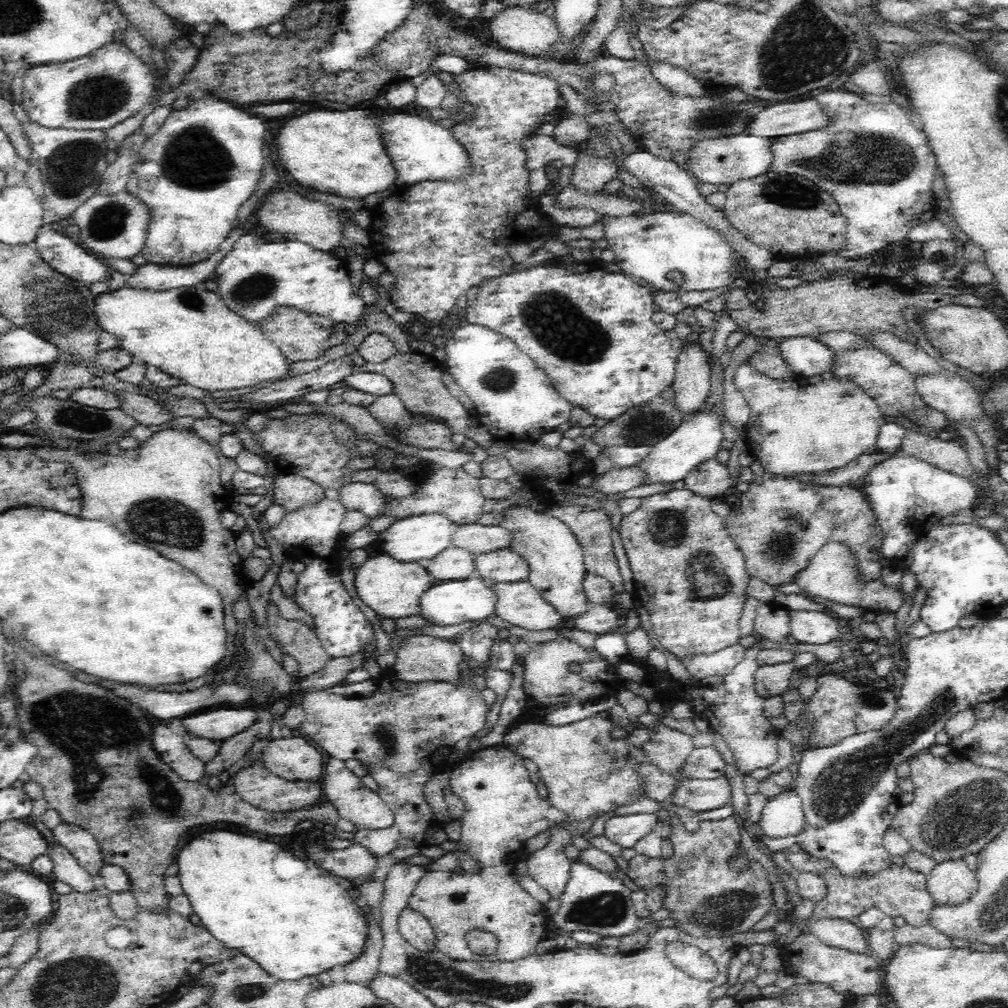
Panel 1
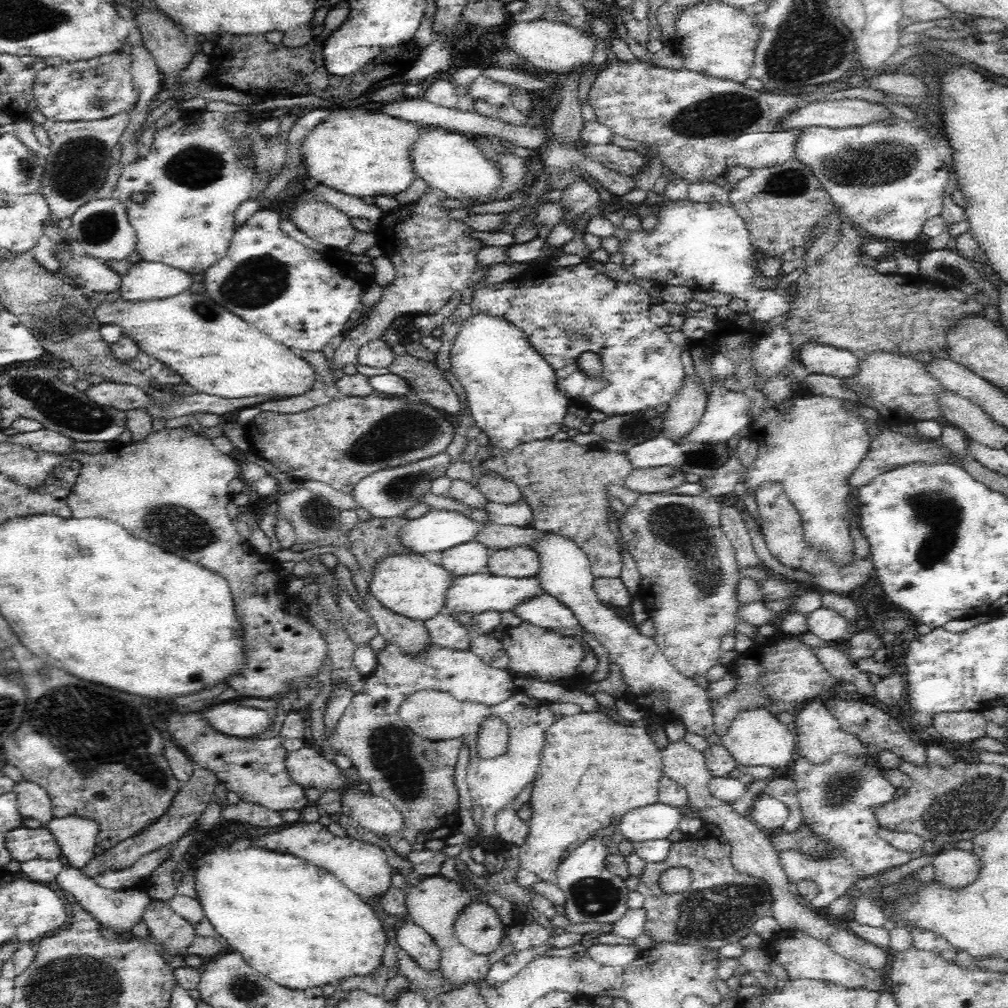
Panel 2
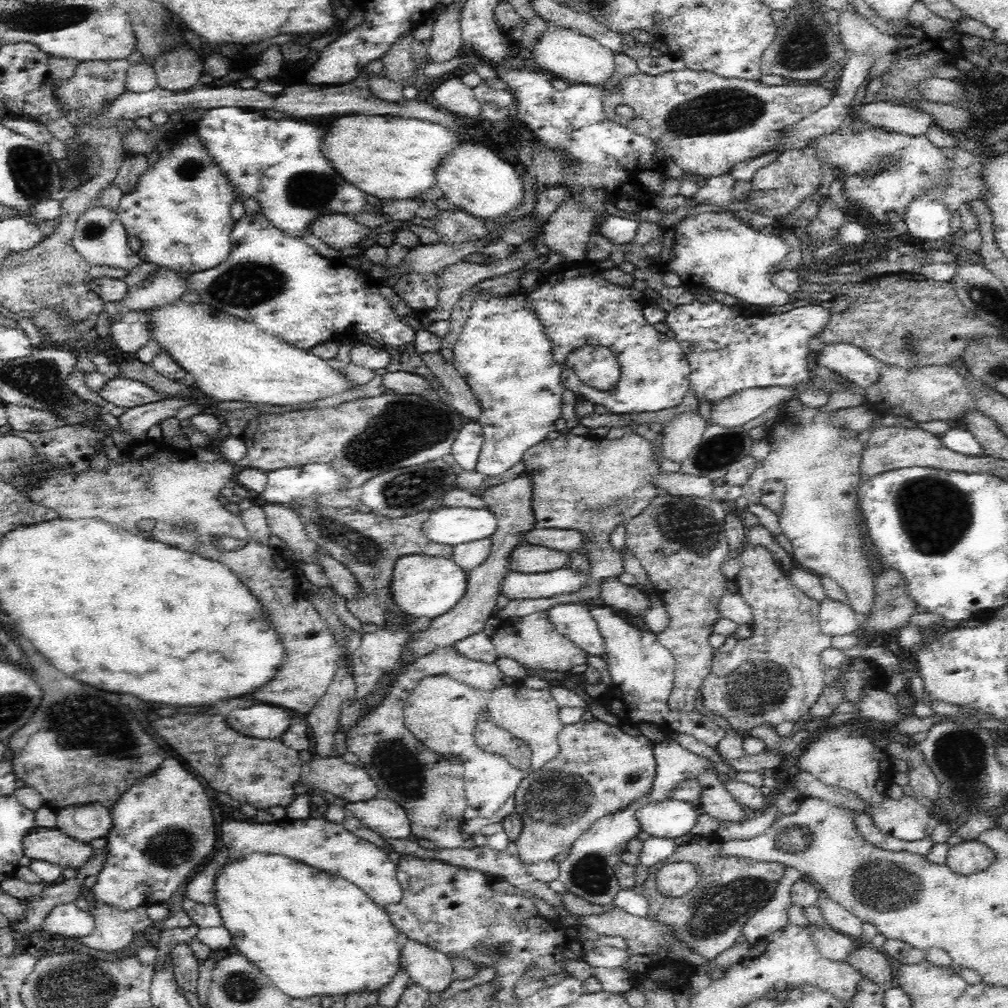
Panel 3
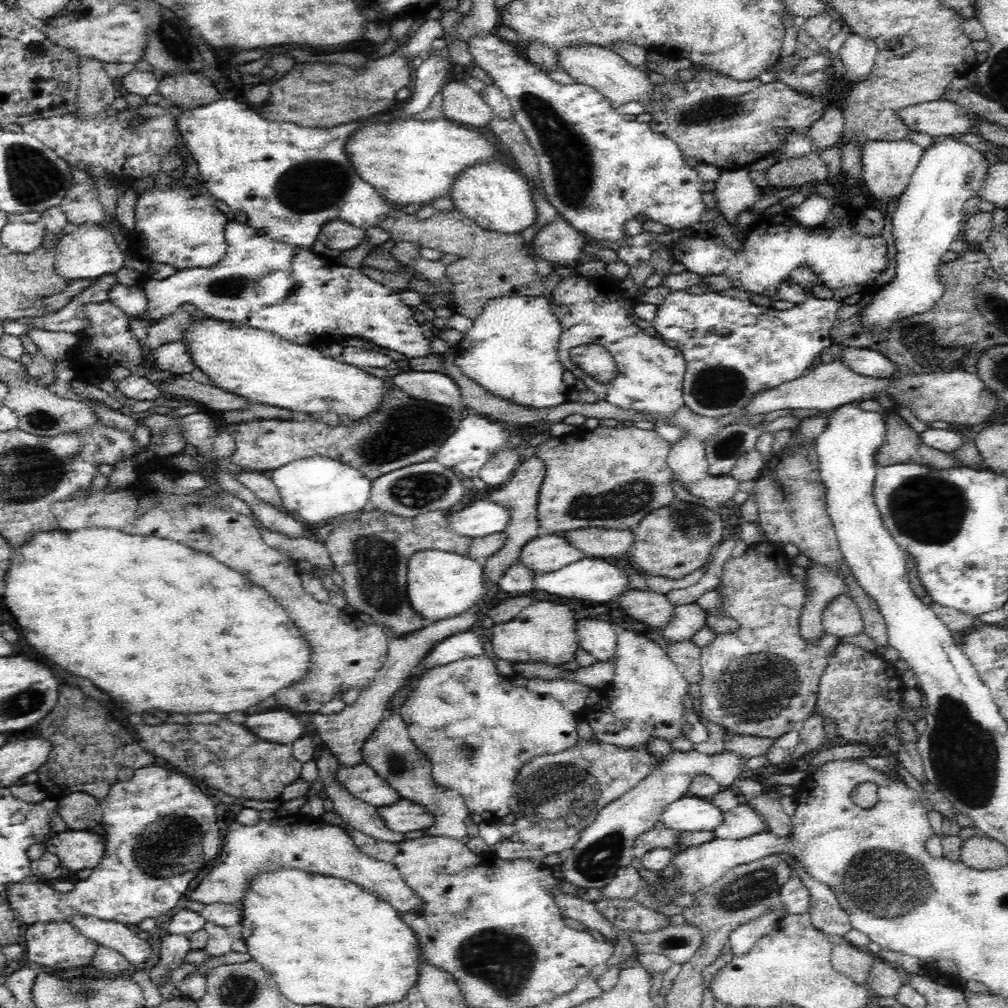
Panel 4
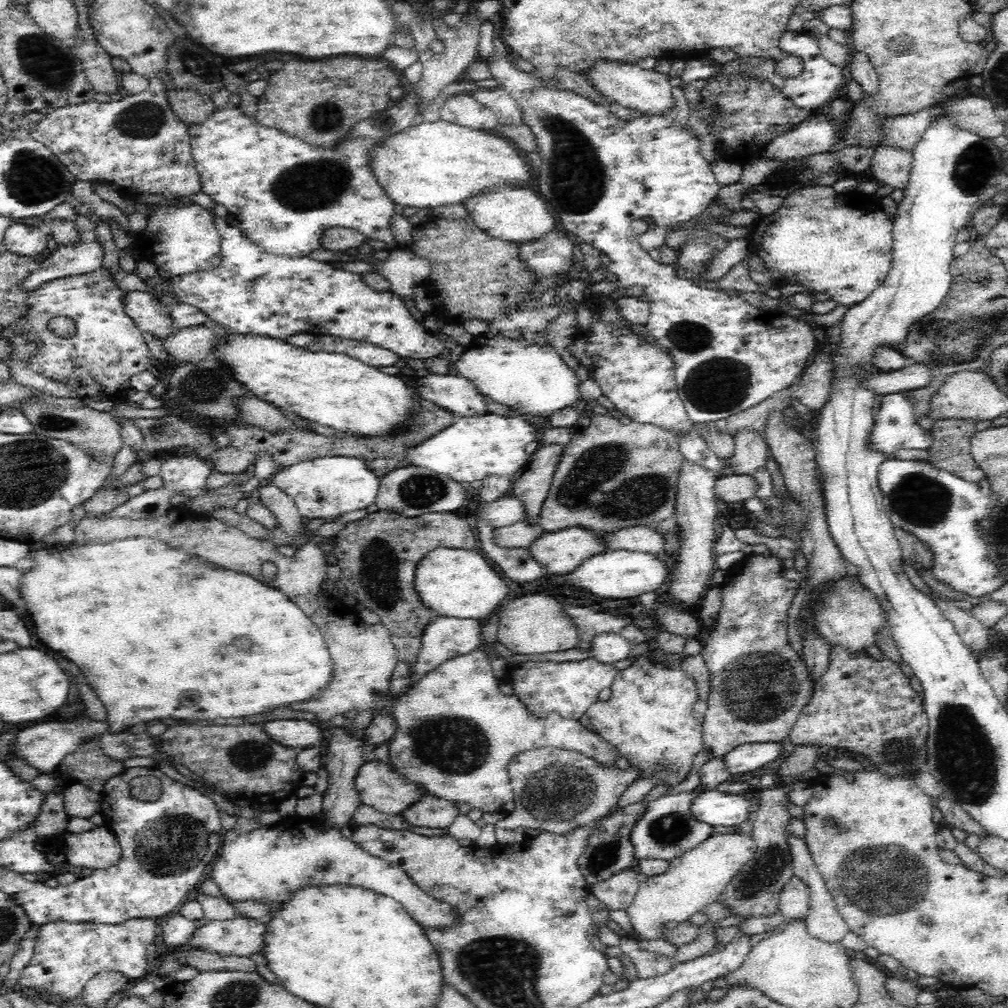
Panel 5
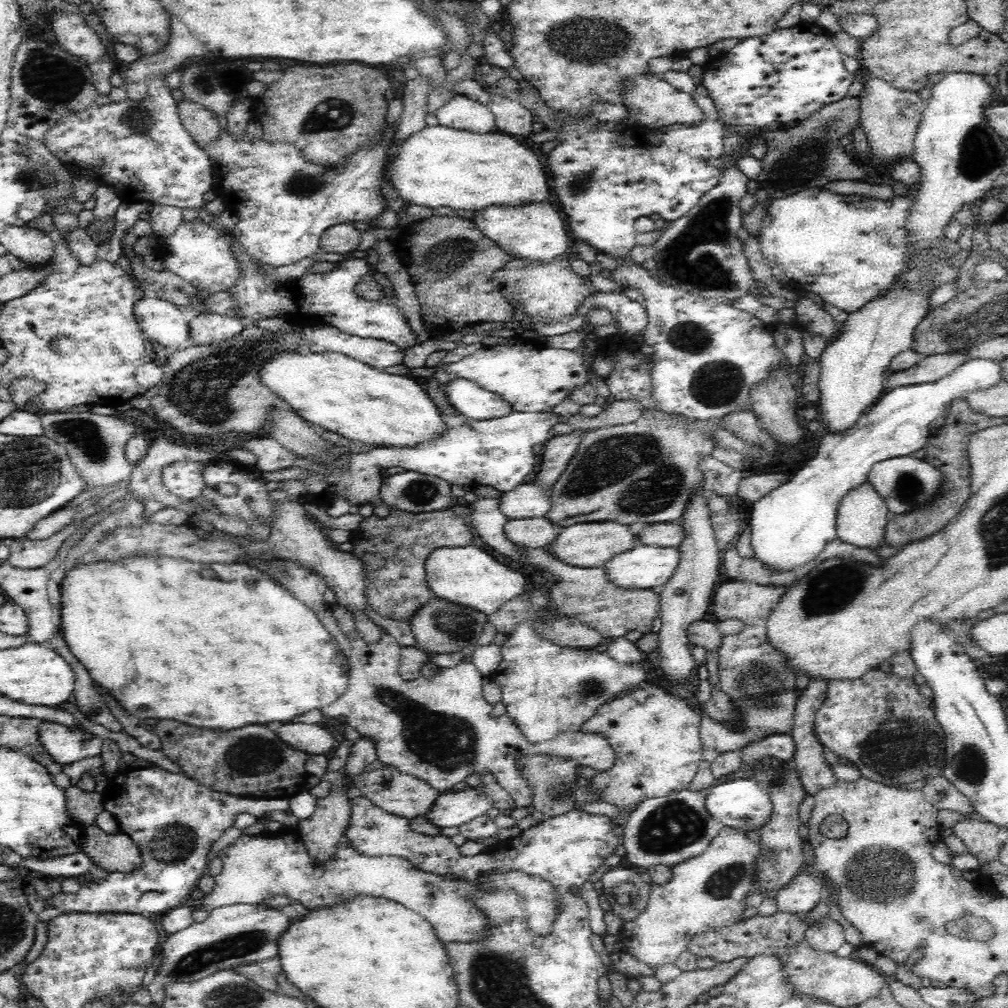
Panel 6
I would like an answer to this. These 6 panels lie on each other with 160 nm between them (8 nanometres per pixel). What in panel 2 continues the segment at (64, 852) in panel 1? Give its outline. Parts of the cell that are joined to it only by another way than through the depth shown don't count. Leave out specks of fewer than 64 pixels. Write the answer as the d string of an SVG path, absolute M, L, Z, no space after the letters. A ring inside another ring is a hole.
M70 864L61 866L55 881L59 884L60 891L72 893L80 905L82 905L82 908L98 918L98 921L101 922L104 928L110 926L113 929L131 930L133 926L142 920L143 908L146 908L146 903L150 898L148 890L140 888L124 890L104 888L96 883L94 877L90 877L82 869L70 866Z

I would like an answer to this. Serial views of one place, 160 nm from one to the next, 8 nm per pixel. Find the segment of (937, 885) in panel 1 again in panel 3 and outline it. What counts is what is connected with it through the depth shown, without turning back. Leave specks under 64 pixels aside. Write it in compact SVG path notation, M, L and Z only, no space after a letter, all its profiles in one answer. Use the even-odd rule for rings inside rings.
M970 840L949 847L945 865L949 868L949 872L958 876L970 876L986 870L992 859L993 852L985 844Z

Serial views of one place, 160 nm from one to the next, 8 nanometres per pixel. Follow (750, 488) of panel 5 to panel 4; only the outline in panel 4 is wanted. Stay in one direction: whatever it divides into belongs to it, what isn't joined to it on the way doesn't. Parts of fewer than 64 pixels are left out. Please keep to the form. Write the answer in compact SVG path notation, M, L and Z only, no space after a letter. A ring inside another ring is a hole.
M706 476L696 482L684 484L683 489L692 496L704 498L713 504L726 502L739 491L740 482L736 479L725 476Z

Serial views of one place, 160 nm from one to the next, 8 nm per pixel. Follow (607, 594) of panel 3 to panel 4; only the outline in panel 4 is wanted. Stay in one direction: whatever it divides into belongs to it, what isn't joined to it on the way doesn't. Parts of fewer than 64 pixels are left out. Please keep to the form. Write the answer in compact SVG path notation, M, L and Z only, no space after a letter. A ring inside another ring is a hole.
M626 589L614 601L628 616L654 628L662 628L670 620L675 607L664 594L648 590Z

